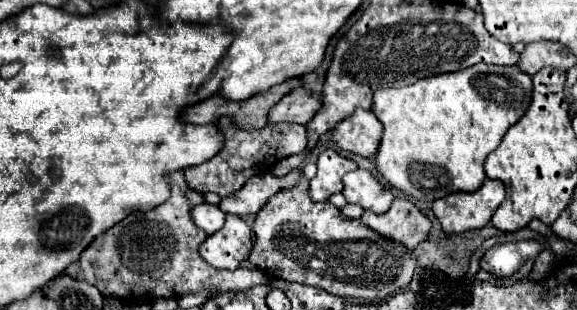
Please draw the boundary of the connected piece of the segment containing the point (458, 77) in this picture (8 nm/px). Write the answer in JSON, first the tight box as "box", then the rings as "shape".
{"box":[373,64,533,202],"shape":[[[487,64],[423,78],[403,88],[381,88],[373,98],[373,112],[385,128],[375,156],[377,170],[415,200],[433,202],[453,192],[475,192],[485,182],[485,158],[527,112],[531,96],[533,80],[519,66]]]}

